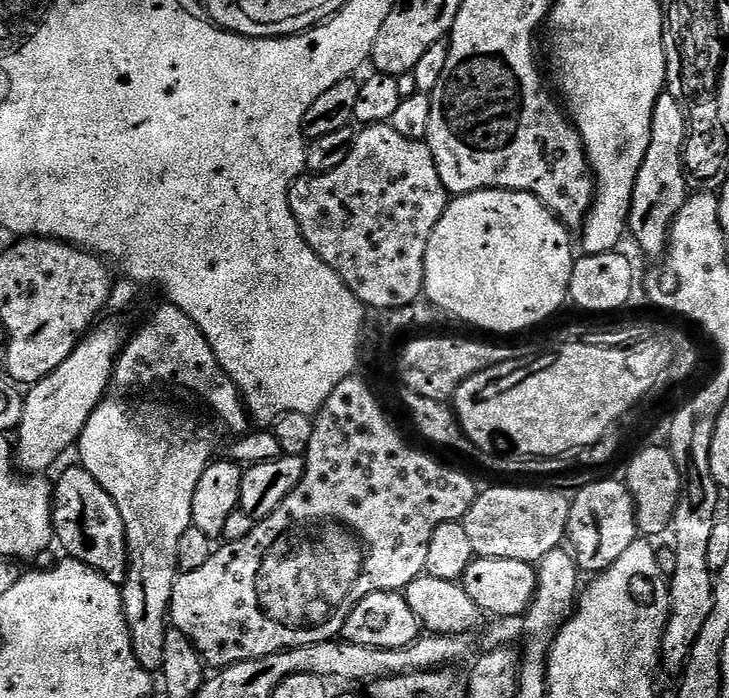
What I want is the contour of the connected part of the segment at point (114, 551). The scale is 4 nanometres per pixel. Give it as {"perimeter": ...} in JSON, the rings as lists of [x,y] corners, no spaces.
{"perimeter":[[[83,466],[68,468],[54,480],[52,494],[52,531],[55,543],[65,548],[71,559],[90,566],[117,586],[123,585],[128,573],[128,543],[126,526],[114,498],[98,486],[98,482]]]}

